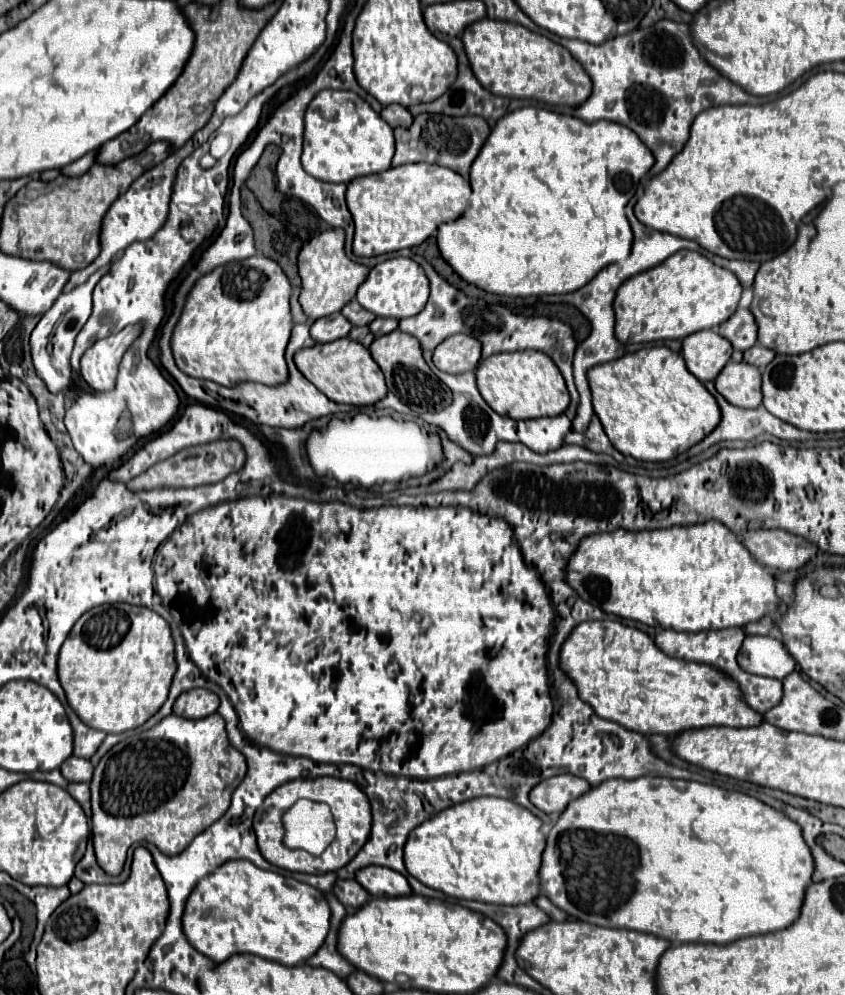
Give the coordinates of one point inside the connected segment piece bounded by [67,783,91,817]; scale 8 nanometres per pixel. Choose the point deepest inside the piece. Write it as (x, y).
(80, 791)

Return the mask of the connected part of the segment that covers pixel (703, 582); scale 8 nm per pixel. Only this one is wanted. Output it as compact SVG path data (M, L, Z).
M717 521L691 527L669 527L657 531L611 531L585 537L569 561L567 583L581 599L601 607L605 613L651 625L651 615L661 627L673 631L709 631L745 627L777 611L781 599L775 593L775 577L745 549L743 541Z

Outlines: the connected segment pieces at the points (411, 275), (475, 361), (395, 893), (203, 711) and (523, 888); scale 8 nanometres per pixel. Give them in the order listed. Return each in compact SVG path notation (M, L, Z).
M393 257L371 269L365 283L357 289L355 299L377 317L393 317L393 319L413 317L421 313L421 309L425 309L425 301L429 299L429 279L425 277L421 265L415 263L413 259Z
M451 335L433 353L433 363L445 373L475 371L481 361L481 343L469 335Z
M377 865L365 867L357 871L357 881L373 897L405 897L413 893L407 879L389 867L377 867Z
M189 689L173 705L173 713L185 719L203 719L217 711L219 697L209 689Z
M475 797L445 809L443 813L413 829L405 845L405 867L423 885L443 891L449 897L495 905L533 903L541 893L541 879L537 879L537 869L541 869L541 851L545 849L545 835L541 825L543 821L539 817L509 799Z

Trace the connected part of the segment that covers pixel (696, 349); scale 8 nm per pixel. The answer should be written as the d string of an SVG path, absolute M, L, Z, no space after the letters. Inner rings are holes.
M699 331L683 341L687 369L701 381L715 379L733 355L733 345L717 331Z

